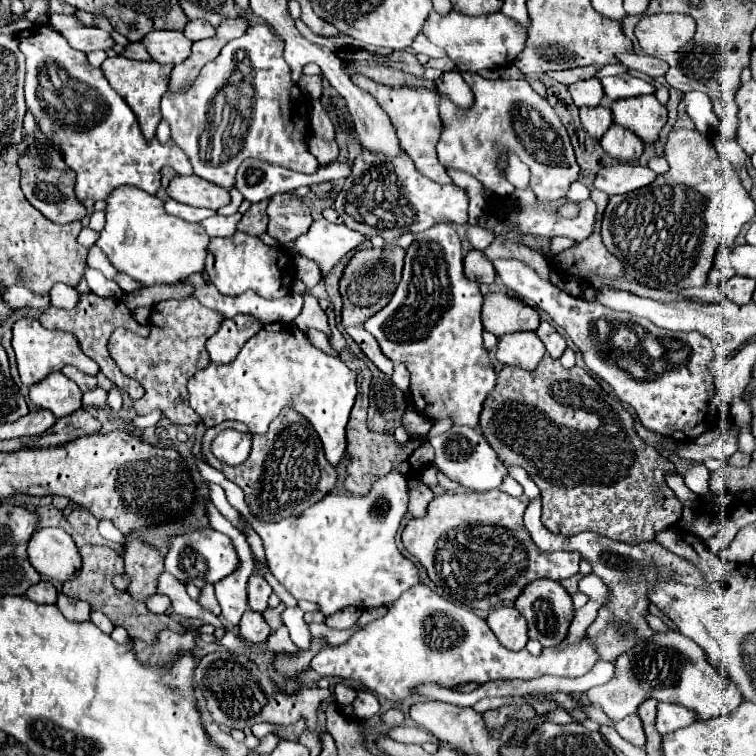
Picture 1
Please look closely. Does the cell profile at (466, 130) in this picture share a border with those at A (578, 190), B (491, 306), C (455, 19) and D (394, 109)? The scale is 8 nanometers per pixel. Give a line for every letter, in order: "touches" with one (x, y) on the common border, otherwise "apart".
A: touches (570, 186)
B: apart
C: touches (469, 72)
D: touches (441, 133)

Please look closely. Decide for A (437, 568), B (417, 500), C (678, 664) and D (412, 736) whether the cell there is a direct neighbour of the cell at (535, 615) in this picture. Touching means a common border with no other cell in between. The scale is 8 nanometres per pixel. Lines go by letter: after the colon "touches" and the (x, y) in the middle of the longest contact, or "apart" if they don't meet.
A: touches (535, 580)
B: apart
C: apart
D: apart

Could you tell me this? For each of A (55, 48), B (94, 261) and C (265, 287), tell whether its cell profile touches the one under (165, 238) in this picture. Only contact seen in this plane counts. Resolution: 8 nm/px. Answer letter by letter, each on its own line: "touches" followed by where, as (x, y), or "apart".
A: touches (133, 186)
B: touches (107, 257)
C: touches (207, 253)

